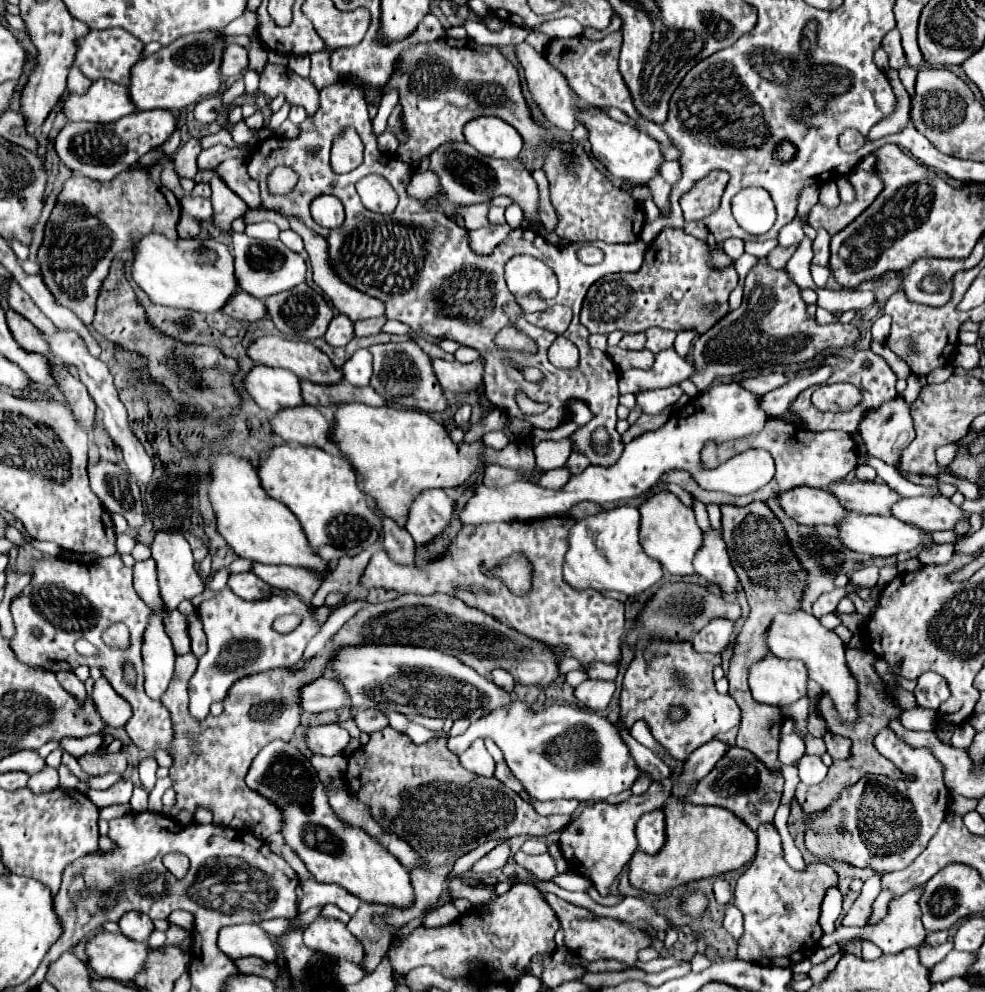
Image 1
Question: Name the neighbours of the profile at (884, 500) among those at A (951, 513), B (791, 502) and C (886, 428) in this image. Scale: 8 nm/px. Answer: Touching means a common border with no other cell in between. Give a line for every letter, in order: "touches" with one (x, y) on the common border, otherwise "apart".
A: touches (893, 504)
B: touches (836, 498)
C: apart

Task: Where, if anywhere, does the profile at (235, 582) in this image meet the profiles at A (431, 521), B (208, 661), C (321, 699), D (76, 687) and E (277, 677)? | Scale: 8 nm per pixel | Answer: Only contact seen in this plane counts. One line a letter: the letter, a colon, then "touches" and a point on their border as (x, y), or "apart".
A: apart
B: touches (247, 599)
C: apart
D: apart
E: apart

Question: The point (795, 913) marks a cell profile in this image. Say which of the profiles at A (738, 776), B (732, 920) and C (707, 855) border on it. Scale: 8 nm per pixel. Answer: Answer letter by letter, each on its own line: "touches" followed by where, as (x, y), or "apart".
A: touches (762, 824)
B: touches (742, 920)
C: touches (756, 847)

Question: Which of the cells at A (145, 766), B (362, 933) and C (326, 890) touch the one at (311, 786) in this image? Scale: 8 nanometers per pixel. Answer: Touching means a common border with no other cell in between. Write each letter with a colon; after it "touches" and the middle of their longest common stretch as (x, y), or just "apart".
A: apart
B: touches (393, 905)
C: touches (340, 885)

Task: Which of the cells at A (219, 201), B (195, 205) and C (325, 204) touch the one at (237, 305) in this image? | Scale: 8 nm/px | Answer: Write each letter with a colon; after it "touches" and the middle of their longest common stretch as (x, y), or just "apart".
A: apart
B: apart
C: apart

